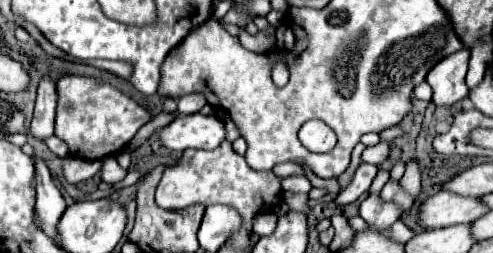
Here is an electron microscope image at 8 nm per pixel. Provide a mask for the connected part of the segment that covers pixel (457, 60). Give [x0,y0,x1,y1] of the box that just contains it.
[426,49,470,107]

